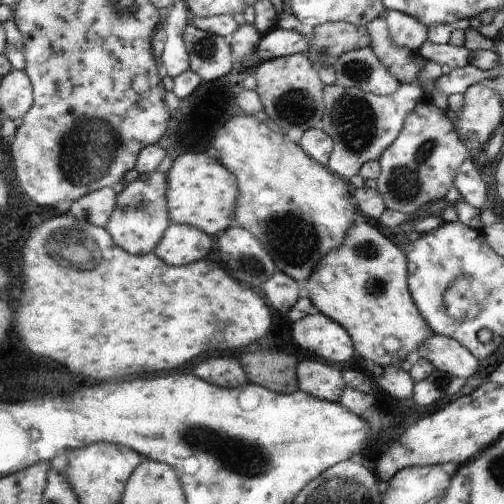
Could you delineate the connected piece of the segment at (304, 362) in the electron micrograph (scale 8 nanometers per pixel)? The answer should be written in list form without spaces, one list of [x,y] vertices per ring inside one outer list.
[[[304,355],[299,364],[300,391],[308,393],[316,398],[324,398],[326,402],[338,403],[344,392],[344,378],[340,372],[328,364],[322,364],[322,360]]]

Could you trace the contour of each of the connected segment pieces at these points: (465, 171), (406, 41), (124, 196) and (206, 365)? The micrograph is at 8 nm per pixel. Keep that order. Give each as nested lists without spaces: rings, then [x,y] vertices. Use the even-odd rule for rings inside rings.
[[[464,162],[464,166],[460,166],[460,174],[456,176],[456,189],[462,198],[470,206],[480,212],[480,208],[484,208],[486,204],[486,184],[484,180],[480,178],[478,170],[474,168],[472,162]]]
[[[390,10],[386,11],[384,16],[386,26],[388,26],[388,36],[394,46],[417,52],[420,46],[427,41],[428,26],[424,26],[420,20],[412,18],[412,15]]]
[[[144,173],[118,193],[118,208],[110,220],[108,230],[115,242],[130,254],[148,254],[155,252],[164,240],[172,222],[169,203],[168,173]]]
[[[218,356],[202,362],[196,368],[196,374],[212,384],[224,386],[224,388],[242,388],[248,384],[248,378],[244,370],[240,368],[238,360],[232,356]]]

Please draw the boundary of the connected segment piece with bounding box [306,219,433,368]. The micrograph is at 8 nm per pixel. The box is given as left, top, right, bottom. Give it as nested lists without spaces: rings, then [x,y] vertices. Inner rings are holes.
[[[362,219],[350,228],[352,234],[348,234],[348,242],[344,242],[344,250],[336,250],[332,258],[328,258],[328,262],[324,262],[324,266],[320,266],[320,270],[316,270],[316,274],[311,276],[312,280],[307,282],[308,296],[314,310],[334,319],[351,335],[352,342],[362,358],[369,363],[371,361],[372,365],[378,364],[382,368],[388,368],[410,358],[412,352],[423,346],[426,338],[433,332],[424,320],[423,314],[420,314],[415,299],[410,296],[411,290],[408,290],[410,284],[406,284],[406,256],[386,236],[382,236],[374,226],[370,226],[368,220]],[[386,338],[393,338],[396,344],[390,354],[390,364],[388,364],[388,352],[382,348]]]

